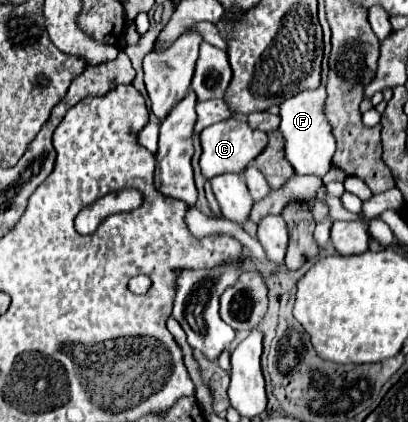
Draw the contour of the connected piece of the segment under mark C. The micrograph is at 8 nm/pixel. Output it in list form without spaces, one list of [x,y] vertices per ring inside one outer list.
[[[237,117],[213,123],[211,127],[201,131],[199,139],[201,139],[201,149],[203,149],[199,165],[201,165],[201,173],[205,175],[205,179],[211,179],[223,173],[243,173],[243,169],[249,163],[253,163],[253,159],[265,149],[269,141],[263,131],[251,129],[245,119],[237,119]]]

